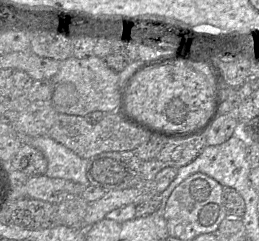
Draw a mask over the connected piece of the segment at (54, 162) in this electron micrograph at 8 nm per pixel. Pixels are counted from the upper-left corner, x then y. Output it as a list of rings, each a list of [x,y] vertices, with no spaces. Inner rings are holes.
[[[47,135],[34,137],[30,145],[40,150],[46,157],[48,163],[46,176],[88,185],[85,159]]]

